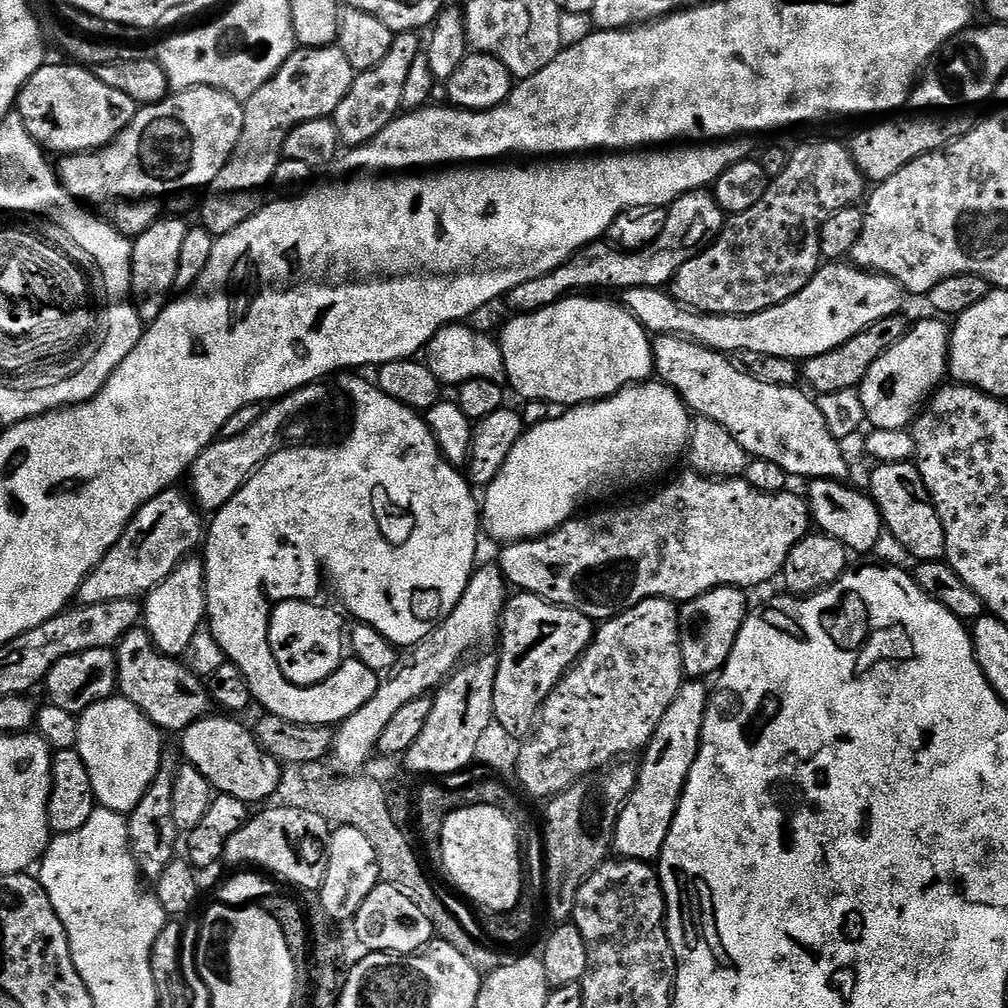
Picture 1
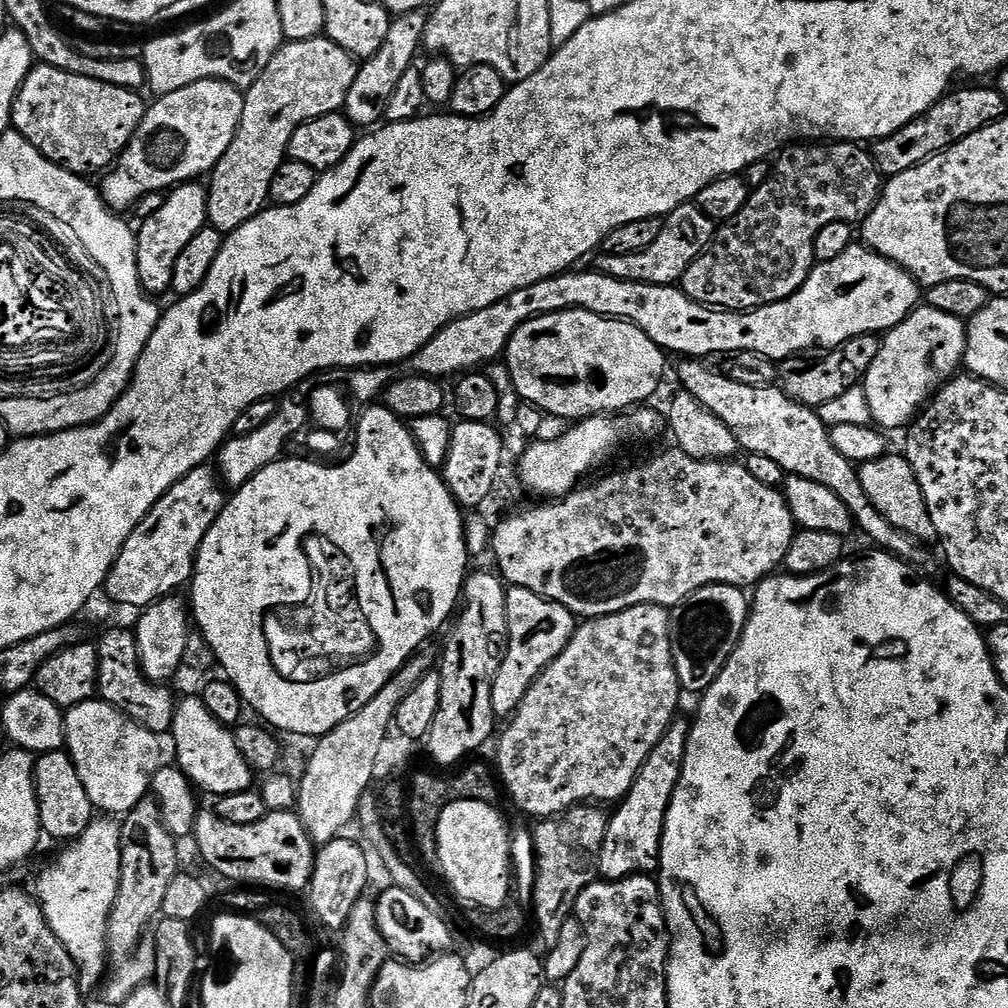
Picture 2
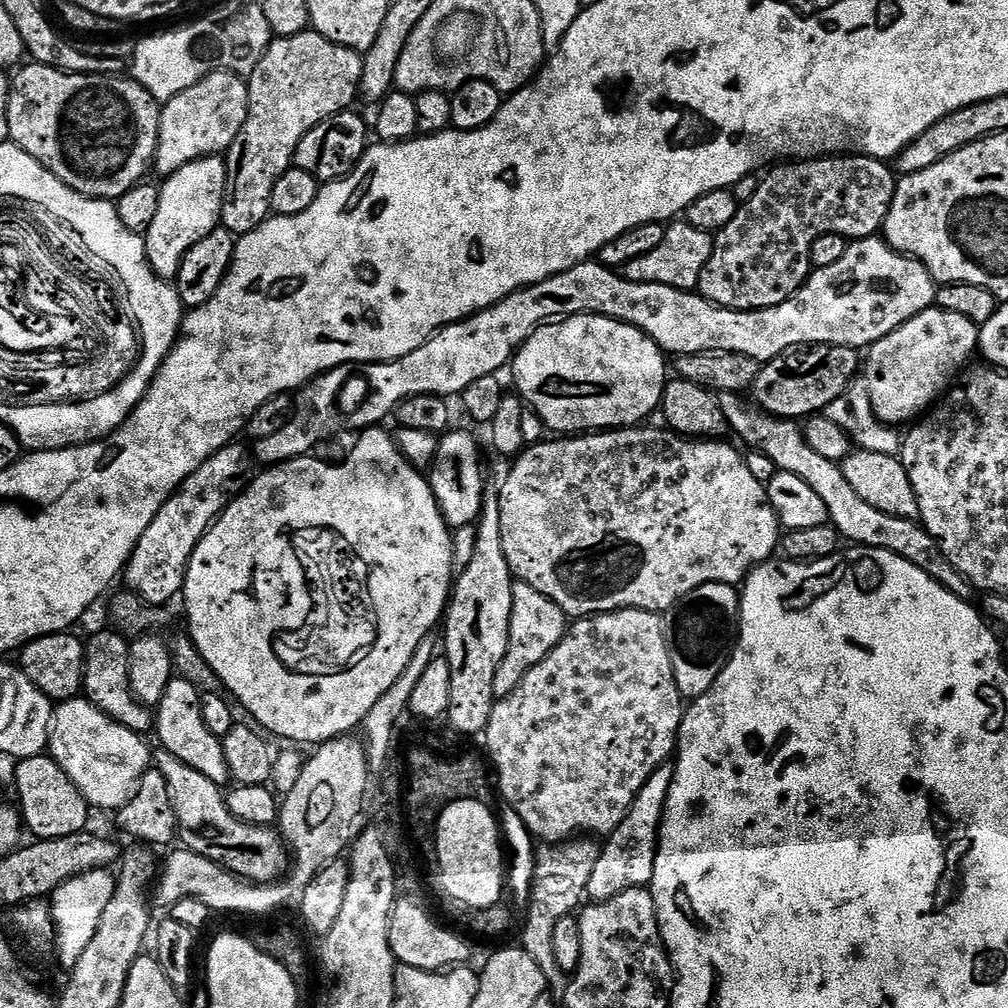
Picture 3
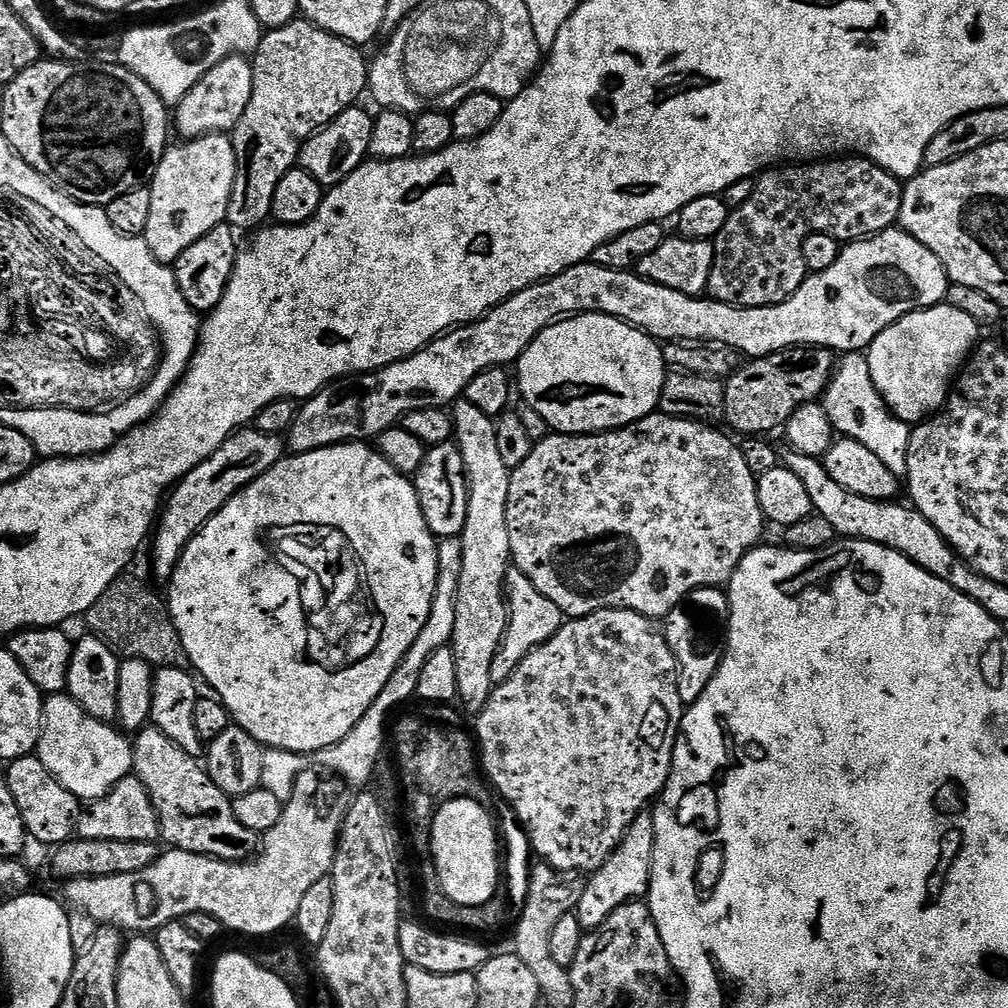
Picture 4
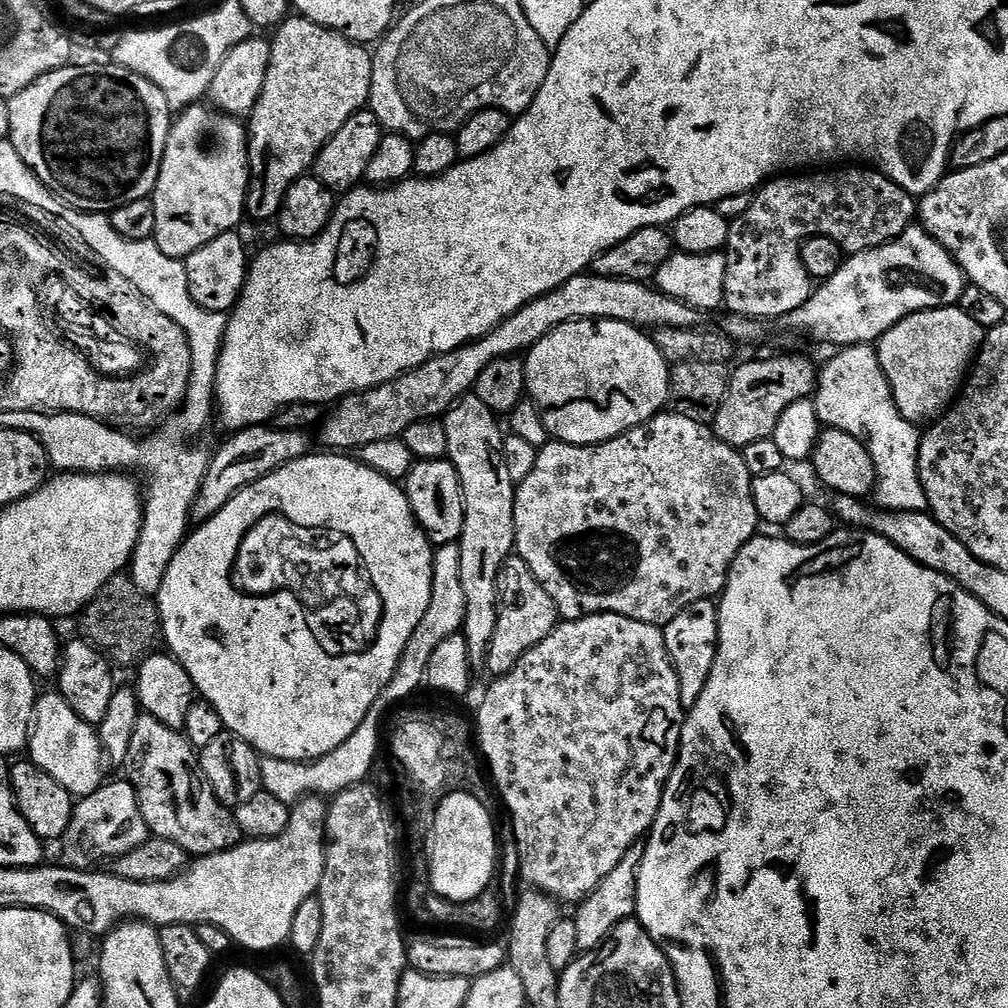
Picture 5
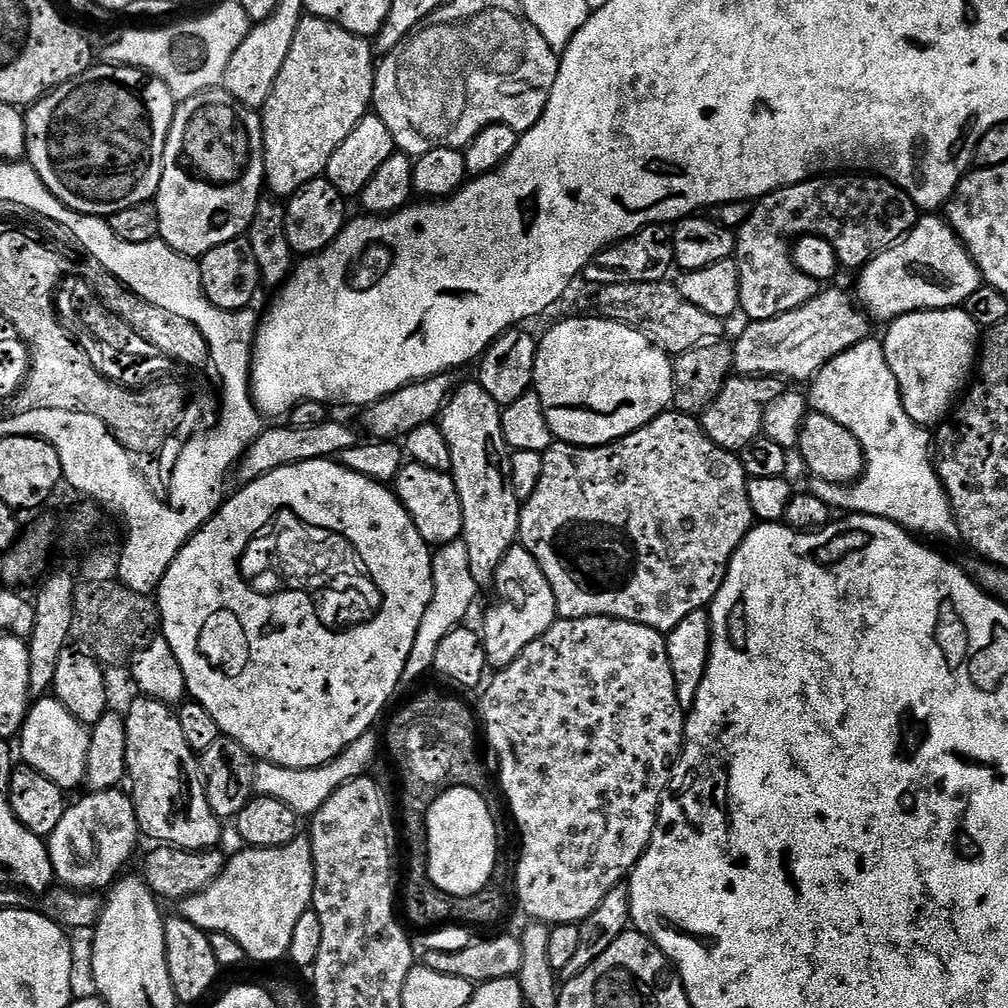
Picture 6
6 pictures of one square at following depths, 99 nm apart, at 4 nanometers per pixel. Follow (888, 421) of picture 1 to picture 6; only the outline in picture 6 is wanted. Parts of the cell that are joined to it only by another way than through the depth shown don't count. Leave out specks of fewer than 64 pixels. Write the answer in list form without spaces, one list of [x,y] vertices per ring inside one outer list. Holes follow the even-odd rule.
[[[963,307],[911,312],[905,316],[897,316],[887,328],[888,333],[882,336],[884,357],[894,374],[897,386],[900,387],[900,398],[906,414],[910,414],[915,424],[939,425],[949,415],[954,401],[961,395],[962,389],[973,375],[974,365],[978,360],[978,349],[982,343],[982,329],[974,322],[974,318],[970,318],[970,314],[964,312]]]

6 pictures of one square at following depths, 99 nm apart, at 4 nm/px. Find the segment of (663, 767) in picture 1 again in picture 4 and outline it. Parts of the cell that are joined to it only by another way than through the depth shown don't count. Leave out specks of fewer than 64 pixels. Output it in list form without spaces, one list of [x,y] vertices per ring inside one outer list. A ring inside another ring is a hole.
[[[641,814],[632,823],[630,830],[626,830],[626,834],[622,838],[622,842],[612,851],[611,858],[606,861],[598,871],[591,873],[592,880],[580,893],[580,901],[574,909],[578,922],[586,930],[595,930],[600,928],[608,919],[617,912],[623,904],[630,904],[639,901],[641,898],[647,897],[648,884],[652,880],[652,855],[654,854],[654,822],[651,815]]]

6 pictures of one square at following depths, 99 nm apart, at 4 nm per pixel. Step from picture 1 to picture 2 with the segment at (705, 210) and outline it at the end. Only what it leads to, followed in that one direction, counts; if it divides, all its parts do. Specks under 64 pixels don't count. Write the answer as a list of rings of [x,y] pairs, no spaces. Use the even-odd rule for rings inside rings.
[[[694,202],[678,206],[664,220],[662,234],[654,241],[654,246],[642,250],[638,254],[626,254],[625,256],[599,257],[599,271],[607,276],[613,276],[619,280],[630,282],[642,282],[643,284],[671,284],[675,285],[690,270],[690,266],[700,257],[705,248],[712,243],[718,231],[717,225]]]

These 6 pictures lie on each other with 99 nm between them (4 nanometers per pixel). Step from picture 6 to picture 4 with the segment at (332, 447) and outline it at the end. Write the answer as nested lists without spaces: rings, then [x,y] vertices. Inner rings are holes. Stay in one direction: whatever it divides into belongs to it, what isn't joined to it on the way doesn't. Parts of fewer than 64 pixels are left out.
[[[248,426],[228,437],[222,447],[206,458],[206,462],[194,466],[194,470],[190,470],[190,474],[186,474],[171,489],[154,532],[156,546],[152,550],[152,568],[157,578],[163,582],[171,581],[172,571],[178,566],[186,546],[202,531],[206,522],[210,522],[210,518],[214,518],[214,514],[218,514],[218,510],[222,510],[222,506],[226,506],[234,494],[250,486],[259,476],[266,474],[266,470],[274,467],[285,452],[286,444],[280,436],[258,432],[255,427]]]

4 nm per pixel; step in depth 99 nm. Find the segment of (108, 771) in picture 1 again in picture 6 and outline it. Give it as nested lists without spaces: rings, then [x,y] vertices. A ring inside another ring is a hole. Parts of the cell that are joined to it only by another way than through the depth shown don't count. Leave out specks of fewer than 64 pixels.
[[[48,694],[31,705],[24,725],[20,727],[18,741],[20,752],[24,755],[23,763],[27,767],[38,770],[46,778],[50,778],[58,787],[65,790],[81,787],[86,770],[86,758],[90,750],[89,729],[62,706],[55,695]]]

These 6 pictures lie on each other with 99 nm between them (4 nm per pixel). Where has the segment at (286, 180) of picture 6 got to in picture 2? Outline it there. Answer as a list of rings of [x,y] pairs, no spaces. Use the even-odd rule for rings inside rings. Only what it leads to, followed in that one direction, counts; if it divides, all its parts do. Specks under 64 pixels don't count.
[[[323,35],[312,40],[289,40],[280,45],[280,49],[270,58],[266,70],[244,92],[244,109],[238,130],[234,134],[234,142],[230,142],[230,150],[222,154],[220,161],[210,173],[208,189],[208,224],[225,234],[238,230],[250,218],[263,212],[269,203],[270,182],[274,174],[278,174],[278,166],[282,166],[288,155],[290,138],[294,138],[294,130],[314,118],[322,118],[331,112],[339,112],[346,102],[346,94],[350,94],[350,86],[354,86],[357,61],[342,46]]]

